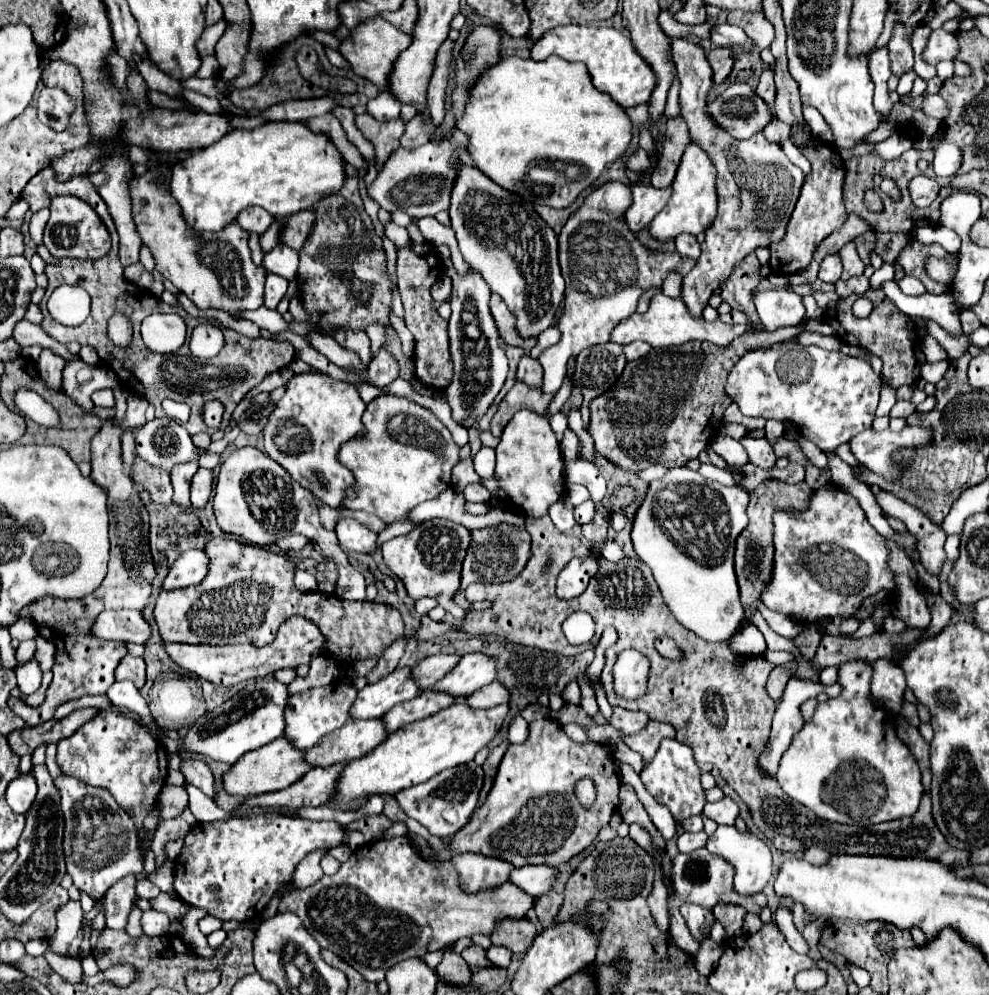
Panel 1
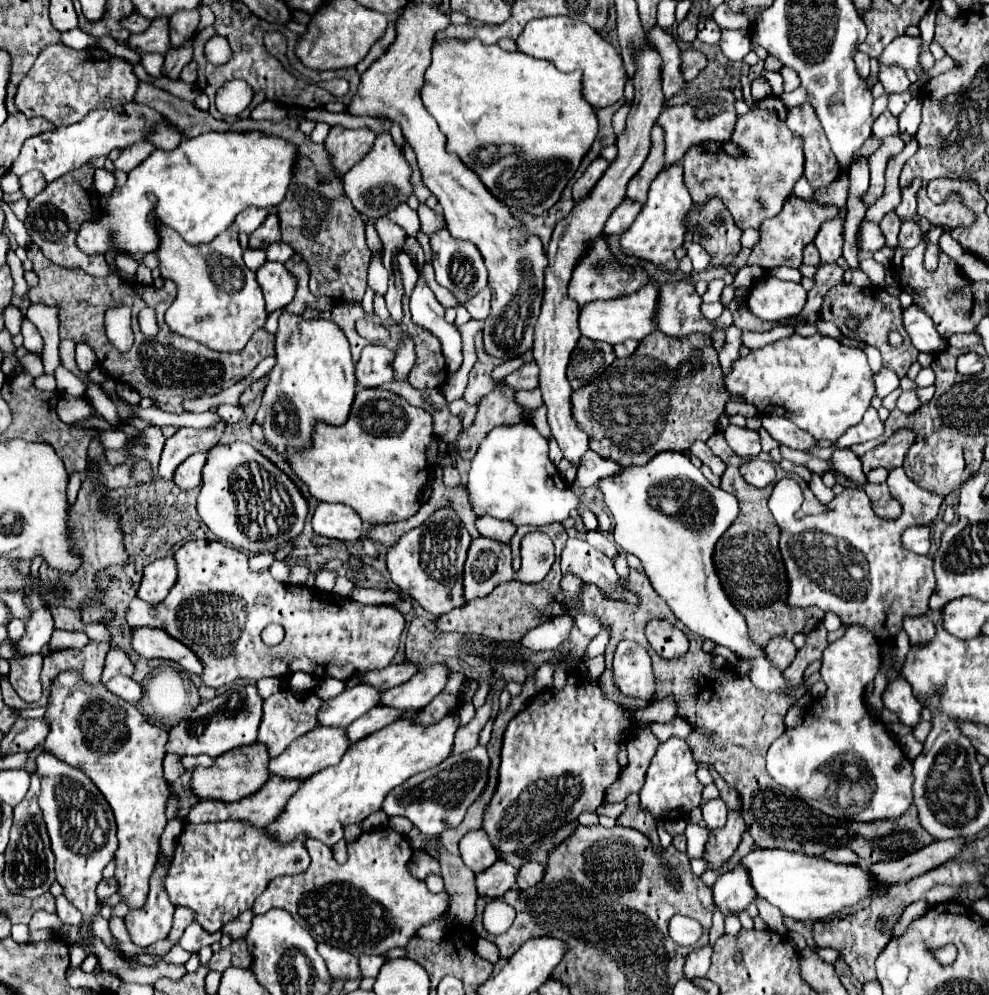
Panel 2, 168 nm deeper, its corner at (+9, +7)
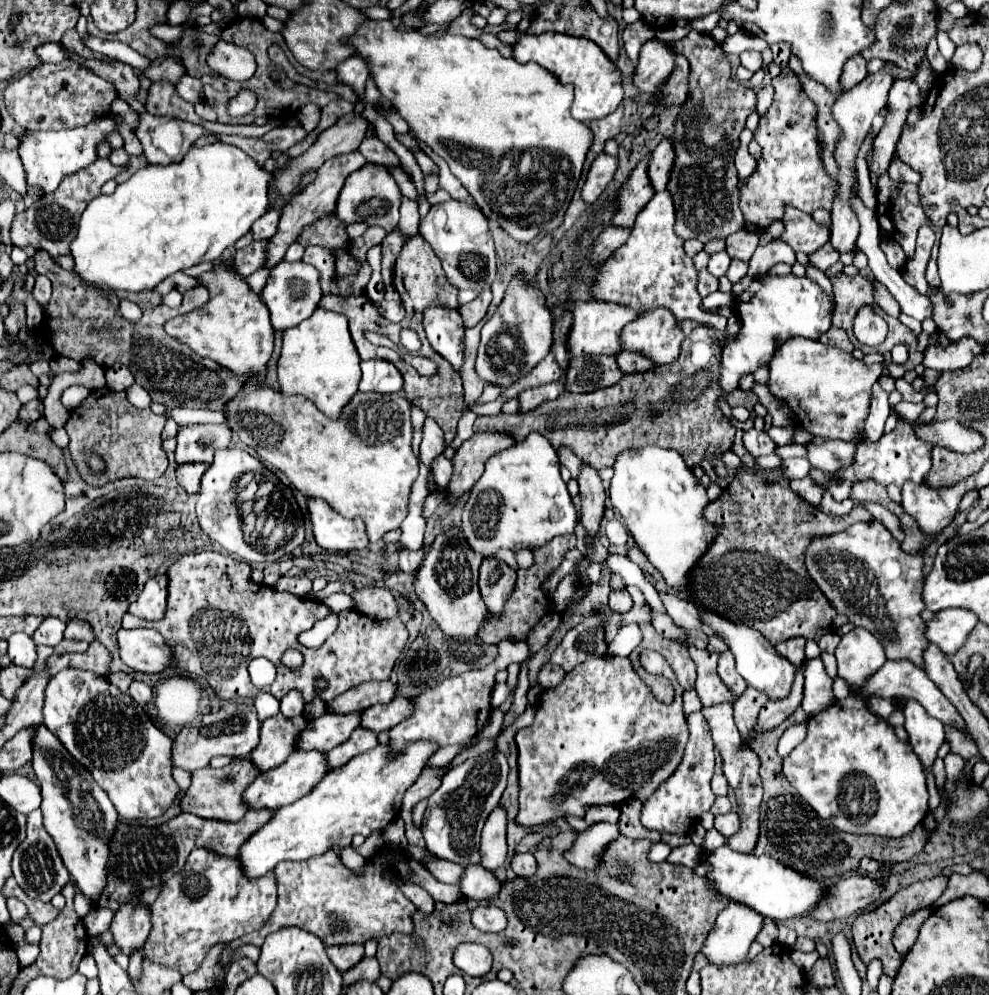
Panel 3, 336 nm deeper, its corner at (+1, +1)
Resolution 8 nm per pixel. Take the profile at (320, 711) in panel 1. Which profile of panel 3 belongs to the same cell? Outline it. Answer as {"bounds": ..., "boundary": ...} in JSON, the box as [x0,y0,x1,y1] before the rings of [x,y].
{"bounds":[250,714,306,770],"boundary":[[[276,714],[262,722],[260,726],[260,742],[250,754],[256,770],[272,770],[286,762],[286,758],[294,752],[294,738],[300,730],[306,728],[306,720],[302,716],[286,718]]]}

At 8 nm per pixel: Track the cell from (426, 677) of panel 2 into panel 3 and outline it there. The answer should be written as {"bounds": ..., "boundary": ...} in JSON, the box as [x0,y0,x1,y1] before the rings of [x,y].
{"bounds":[362,698,412,734],"boundary":[[[394,698],[388,704],[376,704],[370,706],[362,712],[362,728],[374,730],[376,734],[380,734],[382,730],[390,730],[392,726],[396,726],[398,722],[402,722],[404,718],[408,718],[412,714],[412,702],[408,698]]]}

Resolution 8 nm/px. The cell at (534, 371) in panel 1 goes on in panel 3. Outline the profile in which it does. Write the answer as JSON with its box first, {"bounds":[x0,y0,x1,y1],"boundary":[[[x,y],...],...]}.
{"bounds":[518,382,566,412],"boundary":[[[552,382],[552,384],[546,384],[546,386],[538,386],[538,388],[524,390],[518,396],[520,412],[530,412],[530,410],[538,408],[542,402],[552,400],[552,398],[558,398],[562,392],[566,392],[566,386],[562,382]]]}

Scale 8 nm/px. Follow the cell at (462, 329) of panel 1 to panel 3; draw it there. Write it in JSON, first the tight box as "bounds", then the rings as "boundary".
{"bounds":[418,200,496,292],"boundary":[[[448,200],[430,208],[430,212],[420,220],[418,234],[434,248],[436,256],[442,260],[442,268],[450,278],[452,286],[458,290],[482,292],[490,288],[496,278],[496,256],[494,240],[488,230],[486,216],[474,206],[474,202]]]}

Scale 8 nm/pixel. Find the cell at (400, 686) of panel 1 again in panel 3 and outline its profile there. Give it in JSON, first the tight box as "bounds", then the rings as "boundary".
{"bounds":[294,714,360,752],"boundary":[[[324,714],[320,718],[314,718],[308,722],[306,730],[302,730],[302,734],[298,734],[298,742],[294,742],[296,750],[320,750],[320,752],[328,752],[334,746],[346,742],[346,738],[350,738],[350,732],[354,728],[360,726],[360,714]]]}

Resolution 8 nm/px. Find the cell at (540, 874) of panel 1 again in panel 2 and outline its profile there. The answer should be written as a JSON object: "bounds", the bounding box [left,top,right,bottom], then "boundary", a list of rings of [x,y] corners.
{"bounds":[476,860,518,898],"boundary":[[[498,860],[494,866],[490,866],[488,870],[480,872],[476,876],[476,890],[480,896],[488,896],[488,898],[500,898],[504,896],[510,888],[516,886],[518,880],[518,866],[506,862],[506,860]]]}

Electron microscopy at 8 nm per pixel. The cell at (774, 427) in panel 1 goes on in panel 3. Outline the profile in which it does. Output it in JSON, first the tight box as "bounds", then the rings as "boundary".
{"bounds":[754,452,780,470],"boundary":[[[772,452],[770,456],[762,456],[762,458],[754,458],[754,462],[762,468],[762,470],[772,470],[772,468],[778,468],[780,466],[780,458]]]}

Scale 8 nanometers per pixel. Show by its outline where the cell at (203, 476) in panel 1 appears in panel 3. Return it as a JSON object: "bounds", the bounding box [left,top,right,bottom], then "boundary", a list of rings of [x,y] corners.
{"bounds":[176,464,208,494],"boundary":[[[182,464],[176,468],[176,478],[178,484],[190,492],[196,494],[200,490],[200,478],[208,470],[208,464]]]}

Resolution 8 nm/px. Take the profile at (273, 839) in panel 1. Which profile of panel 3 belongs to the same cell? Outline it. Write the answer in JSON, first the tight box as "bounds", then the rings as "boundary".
{"bounds":[142,848,276,976],"boundary":[[[196,848],[186,866],[170,878],[156,902],[150,906],[152,930],[142,946],[144,960],[176,968],[182,976],[192,974],[204,962],[214,944],[226,944],[244,934],[260,930],[276,906],[276,878],[266,874],[248,880],[236,858],[216,856],[206,848]]]}

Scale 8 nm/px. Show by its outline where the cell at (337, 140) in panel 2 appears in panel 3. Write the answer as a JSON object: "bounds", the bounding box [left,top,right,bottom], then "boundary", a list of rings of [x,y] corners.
{"bounds":[264,150,366,268],"boundary":[[[356,150],[356,152],[350,152],[350,154],[342,154],[342,156],[338,156],[338,158],[334,156],[334,158],[330,158],[330,160],[324,162],[324,166],[318,170],[316,180],[310,182],[300,194],[296,194],[296,196],[282,208],[282,218],[280,218],[278,232],[276,232],[274,238],[270,238],[270,242],[268,242],[268,246],[266,246],[268,258],[266,258],[264,268],[274,268],[274,266],[284,258],[288,246],[296,242],[298,234],[300,234],[306,226],[310,226],[310,222],[314,222],[314,220],[318,220],[318,218],[324,218],[324,214],[332,214],[332,212],[334,212],[334,208],[336,208],[336,198],[338,198],[338,194],[340,194],[340,190],[342,190],[342,186],[344,186],[346,176],[348,176],[350,172],[362,168],[364,164],[366,164],[366,158],[364,158],[358,150]]]}

